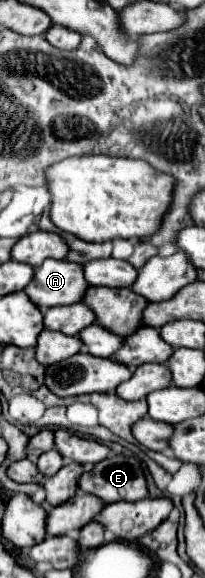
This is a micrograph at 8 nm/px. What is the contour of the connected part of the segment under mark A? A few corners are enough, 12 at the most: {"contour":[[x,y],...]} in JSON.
{"contour":[[46,259],[24,293],[40,311],[78,303],[82,265]]}

